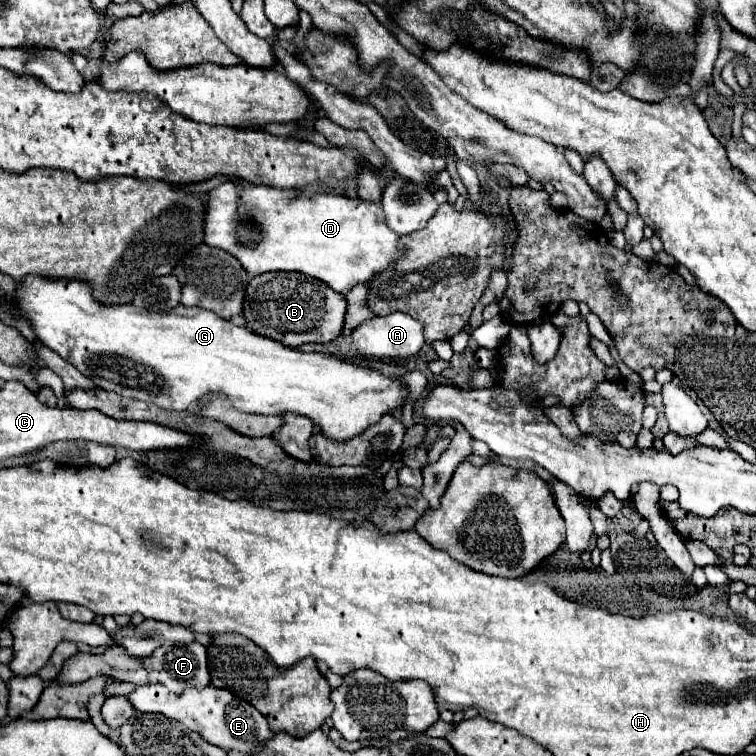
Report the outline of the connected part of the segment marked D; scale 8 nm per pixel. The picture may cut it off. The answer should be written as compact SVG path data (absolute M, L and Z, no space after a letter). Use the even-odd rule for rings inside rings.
M228 181L218 185L208 195L208 213L204 225L204 243L224 249L242 263L250 275L266 271L300 271L330 285L334 291L350 291L358 283L366 283L382 271L394 267L404 259L400 235L396 235L384 219L380 203L356 197L318 193L314 197L254 185L244 189L238 197L236 187ZM236 219L252 219L260 231L262 241L256 249L244 247L236 237Z

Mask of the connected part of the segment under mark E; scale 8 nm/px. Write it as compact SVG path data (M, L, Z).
M144 685L144 687L138 687L134 693L130 693L128 699L140 713L168 715L168 719L176 719L184 727L200 733L208 743L218 745L226 751L236 749L242 753L254 753L266 739L274 735L268 729L266 717L260 711L256 711L256 707L236 697L232 691L218 689L212 685L204 689L190 687L180 695L172 695L164 685Z

